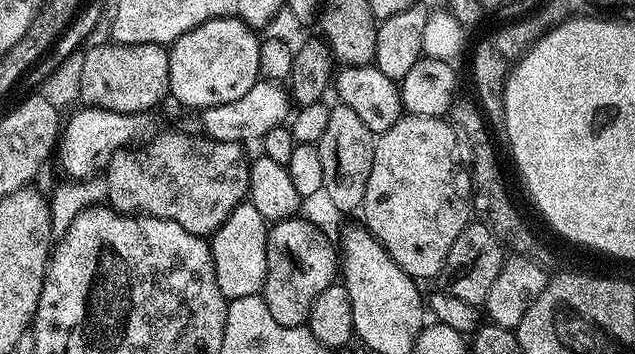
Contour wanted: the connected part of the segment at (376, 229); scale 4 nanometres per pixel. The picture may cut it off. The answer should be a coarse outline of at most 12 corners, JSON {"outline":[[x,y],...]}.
{"outline":[[448,120],[375,139],[366,230],[415,280],[474,218]]}

